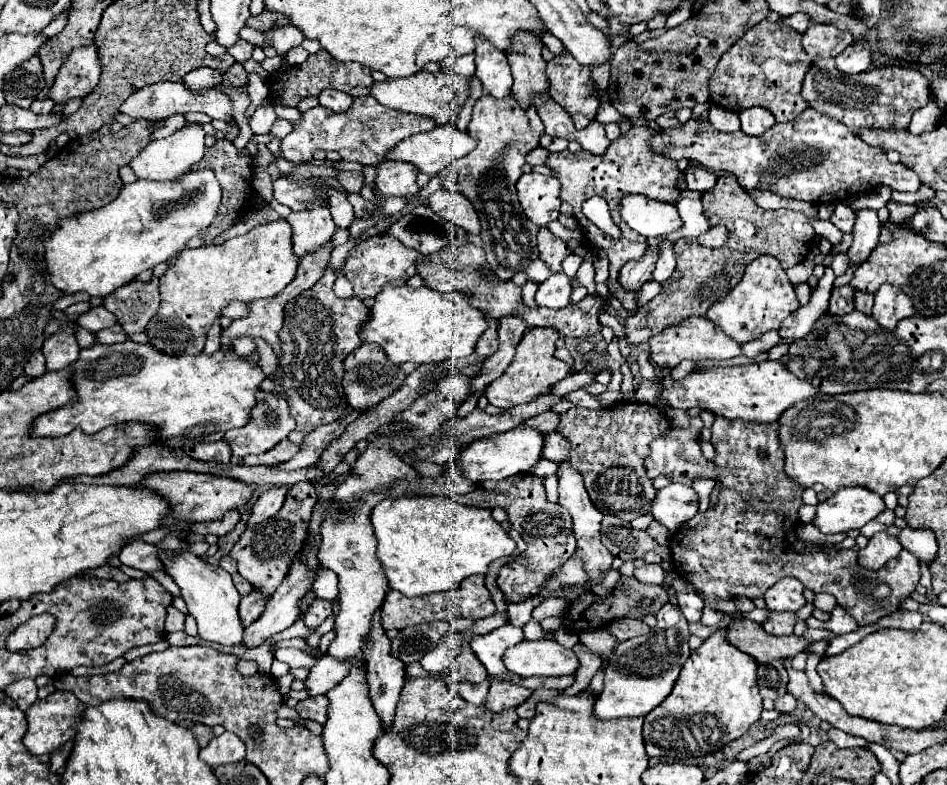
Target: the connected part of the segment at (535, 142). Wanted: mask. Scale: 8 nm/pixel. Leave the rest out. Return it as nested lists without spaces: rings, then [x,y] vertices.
[[[483,94],[475,102],[473,118],[467,130],[479,136],[477,148],[461,160],[443,168],[439,176],[447,190],[459,192],[473,202],[481,220],[481,238],[485,240],[487,264],[501,280],[509,280],[519,270],[525,270],[527,264],[539,256],[539,226],[531,224],[531,220],[521,210],[515,184],[523,174],[525,156],[539,146],[539,138],[545,132],[545,126],[537,114],[537,108],[521,108],[513,94],[505,98]]]

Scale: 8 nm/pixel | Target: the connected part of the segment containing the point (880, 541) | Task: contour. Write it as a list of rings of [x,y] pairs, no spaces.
[[[881,532],[875,534],[873,538],[869,538],[869,544],[859,550],[859,566],[861,568],[869,568],[869,570],[879,570],[887,560],[899,556],[899,552],[903,550],[903,546],[897,542],[895,536]]]

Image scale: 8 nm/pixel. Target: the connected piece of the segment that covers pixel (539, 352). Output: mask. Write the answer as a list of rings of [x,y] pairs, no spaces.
[[[531,328],[531,330],[527,330],[523,340],[517,346],[517,354],[515,354],[513,362],[507,366],[507,370],[503,372],[501,378],[493,380],[487,386],[485,396],[487,396],[489,404],[499,406],[499,408],[509,408],[515,404],[531,402],[535,396],[547,392],[547,388],[551,388],[555,382],[563,380],[571,368],[565,362],[555,358],[557,338],[559,338],[559,332],[555,328]]]

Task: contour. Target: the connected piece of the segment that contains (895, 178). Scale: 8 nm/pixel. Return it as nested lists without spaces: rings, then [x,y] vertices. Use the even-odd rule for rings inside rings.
[[[813,108],[803,110],[791,122],[775,124],[763,136],[747,136],[741,130],[733,132],[733,134],[717,132],[717,130],[691,132],[691,122],[685,122],[681,128],[667,128],[667,130],[659,132],[659,136],[655,136],[651,146],[655,148],[655,152],[667,152],[667,156],[671,156],[673,160],[691,158],[691,160],[697,160],[699,164],[711,168],[713,172],[731,172],[737,176],[739,184],[747,190],[751,190],[751,188],[759,190],[759,184],[761,184],[763,188],[779,194],[779,196],[807,200],[807,202],[815,202],[815,204],[843,202],[853,194],[875,190],[883,184],[891,186],[893,190],[907,190],[907,192],[915,192],[921,186],[919,176],[911,168],[907,168],[901,162],[891,164],[887,160],[885,152],[879,152],[877,148],[867,146],[859,136],[851,136],[851,132],[847,132],[847,128],[843,124],[839,124],[837,120],[833,120],[829,116],[815,112]]]

